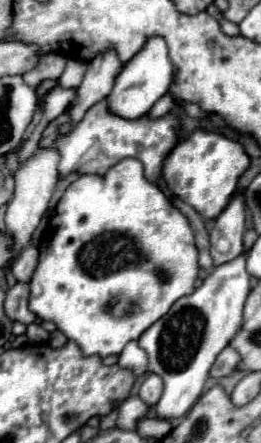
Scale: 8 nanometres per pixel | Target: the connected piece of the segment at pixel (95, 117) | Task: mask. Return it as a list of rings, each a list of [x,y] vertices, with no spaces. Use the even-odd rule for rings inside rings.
[[[102,99],[86,115],[82,121],[78,121],[68,133],[60,133],[62,125],[68,125],[70,119],[70,107],[58,119],[52,119],[40,139],[40,147],[54,147],[60,153],[60,165],[58,173],[60,177],[66,177],[70,173],[82,173],[82,175],[104,175],[112,165],[126,157],[134,157],[144,165],[144,177],[158,185],[160,173],[162,173],[162,163],[166,155],[170,153],[170,147],[178,143],[178,127],[180,127],[180,117],[176,113],[166,113],[158,119],[152,119],[148,113],[138,117],[138,119],[122,119],[120,115],[114,115],[108,107],[108,99]],[[90,151],[96,151],[92,155]]]

